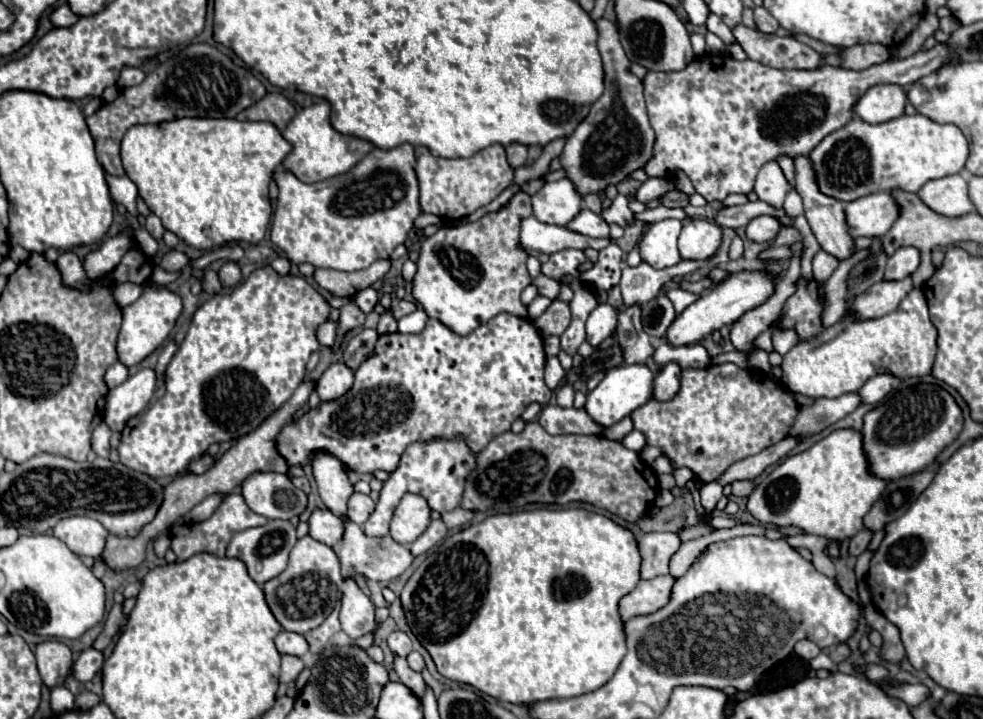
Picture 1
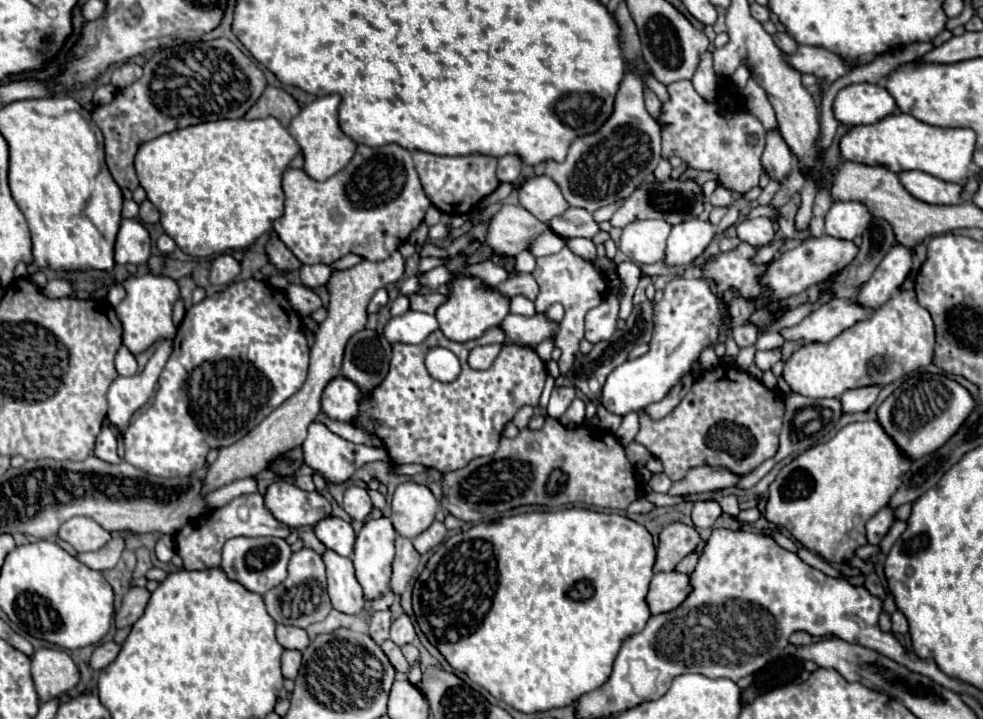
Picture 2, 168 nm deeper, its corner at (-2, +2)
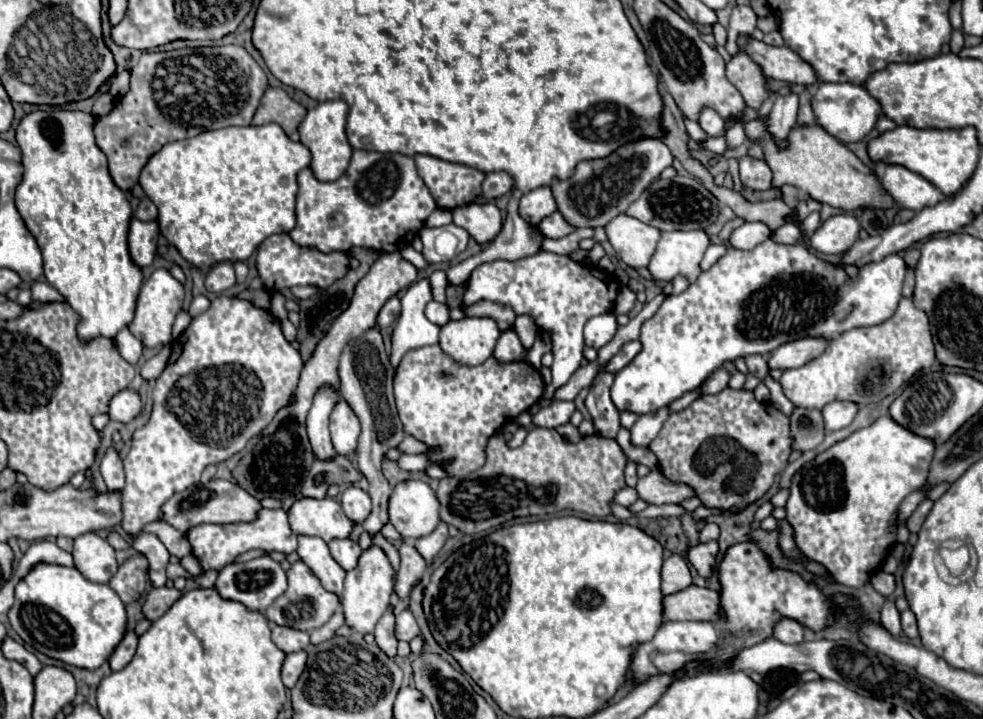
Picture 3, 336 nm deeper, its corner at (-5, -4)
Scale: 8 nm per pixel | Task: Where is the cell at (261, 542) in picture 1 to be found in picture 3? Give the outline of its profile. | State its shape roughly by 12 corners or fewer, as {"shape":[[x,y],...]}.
{"shape":[[269,555],[225,565],[215,589],[263,613],[287,589]]}

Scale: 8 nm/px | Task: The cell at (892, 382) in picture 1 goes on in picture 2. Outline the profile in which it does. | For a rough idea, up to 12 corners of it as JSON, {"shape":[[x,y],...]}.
{"shape":[[858,387],[840,395],[842,413],[866,411],[880,387]]}

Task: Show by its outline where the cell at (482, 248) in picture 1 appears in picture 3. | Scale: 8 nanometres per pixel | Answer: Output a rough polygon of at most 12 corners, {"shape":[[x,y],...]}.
{"shape":[[491,317],[441,327],[441,349],[465,365],[493,355],[501,331]]}

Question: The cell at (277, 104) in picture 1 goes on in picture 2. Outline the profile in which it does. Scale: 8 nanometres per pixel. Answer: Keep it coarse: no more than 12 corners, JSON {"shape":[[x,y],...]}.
{"shape":[[266,87],[246,119],[276,117],[288,127],[300,107],[292,95]]}

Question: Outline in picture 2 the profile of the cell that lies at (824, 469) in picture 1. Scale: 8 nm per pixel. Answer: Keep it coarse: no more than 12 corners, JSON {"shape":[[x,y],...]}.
{"shape":[[876,419],[782,467],[764,515],[828,563],[912,461]]}

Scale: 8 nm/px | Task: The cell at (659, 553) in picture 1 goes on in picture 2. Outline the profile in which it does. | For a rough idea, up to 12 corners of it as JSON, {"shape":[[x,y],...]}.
{"shape":[[694,527],[662,529],[654,571],[672,571],[702,543]]}

